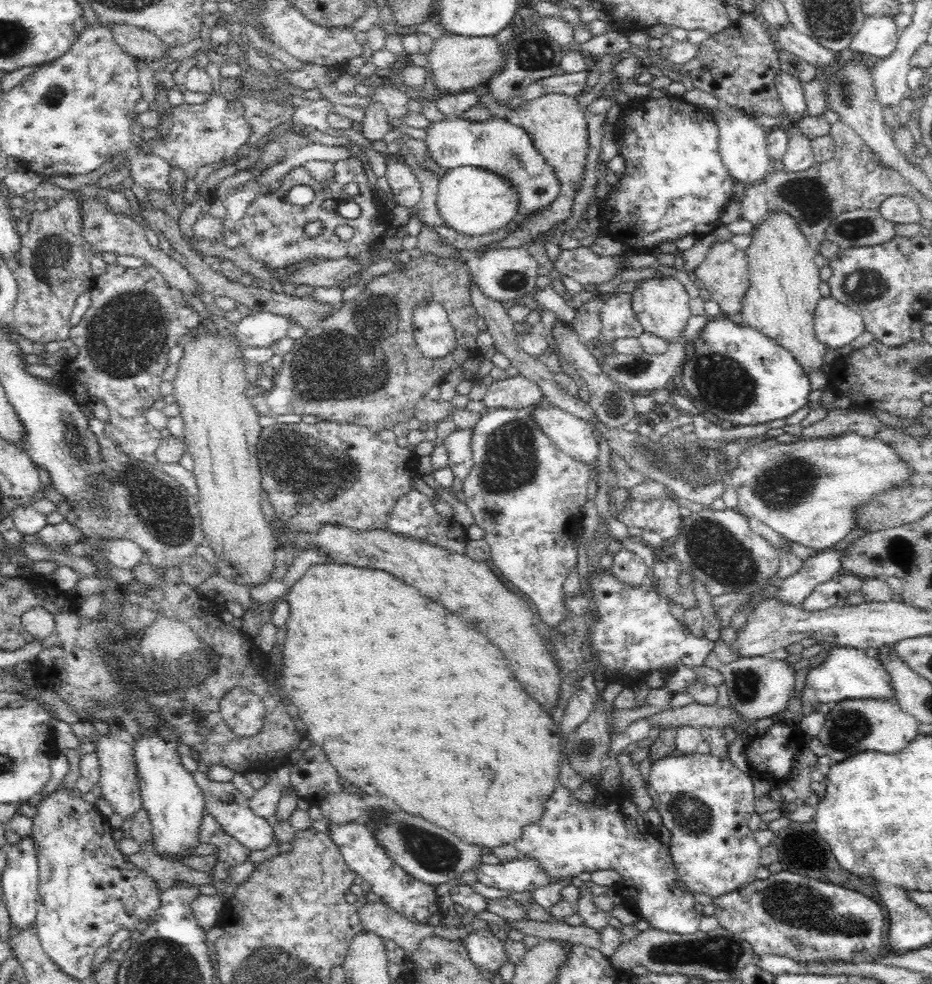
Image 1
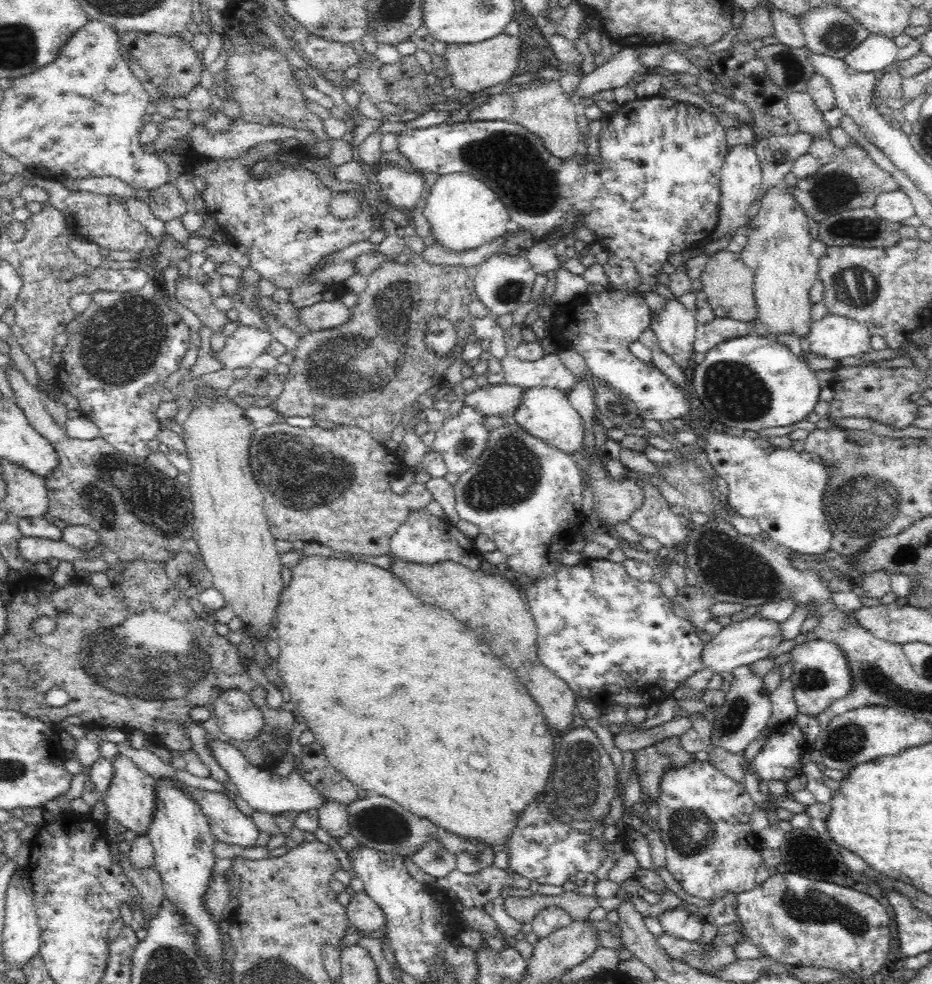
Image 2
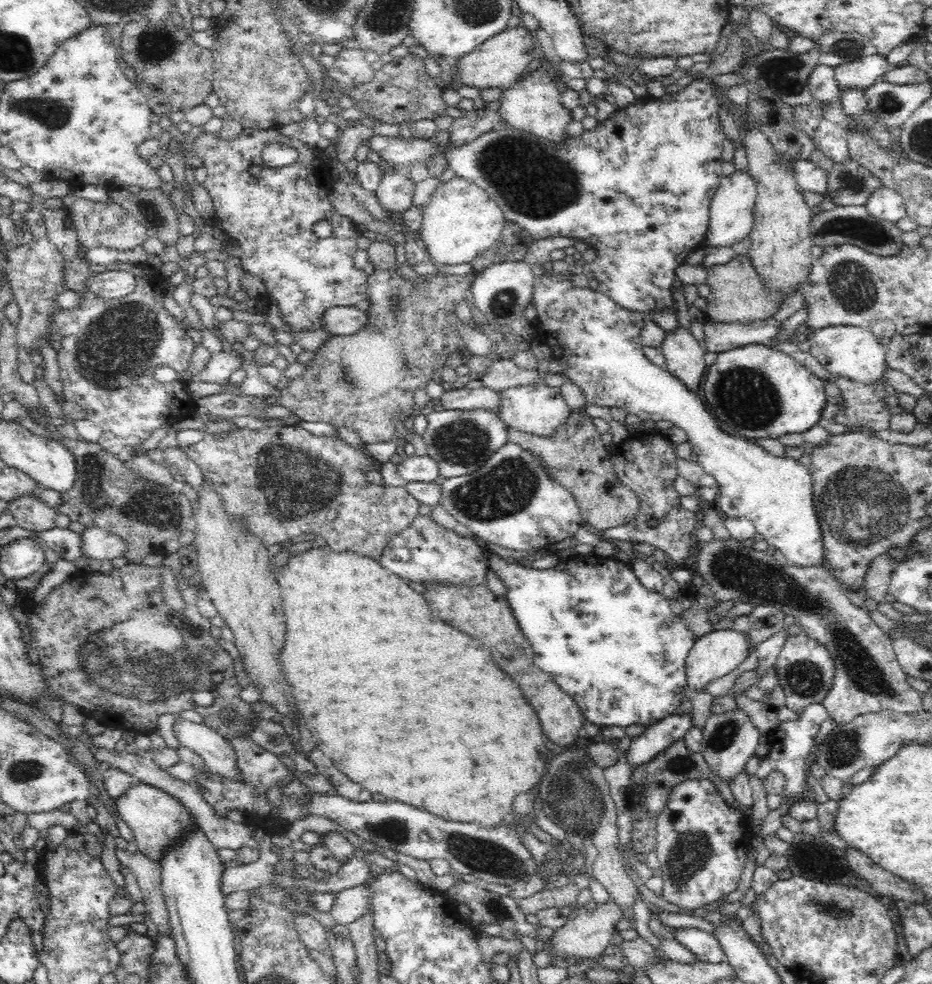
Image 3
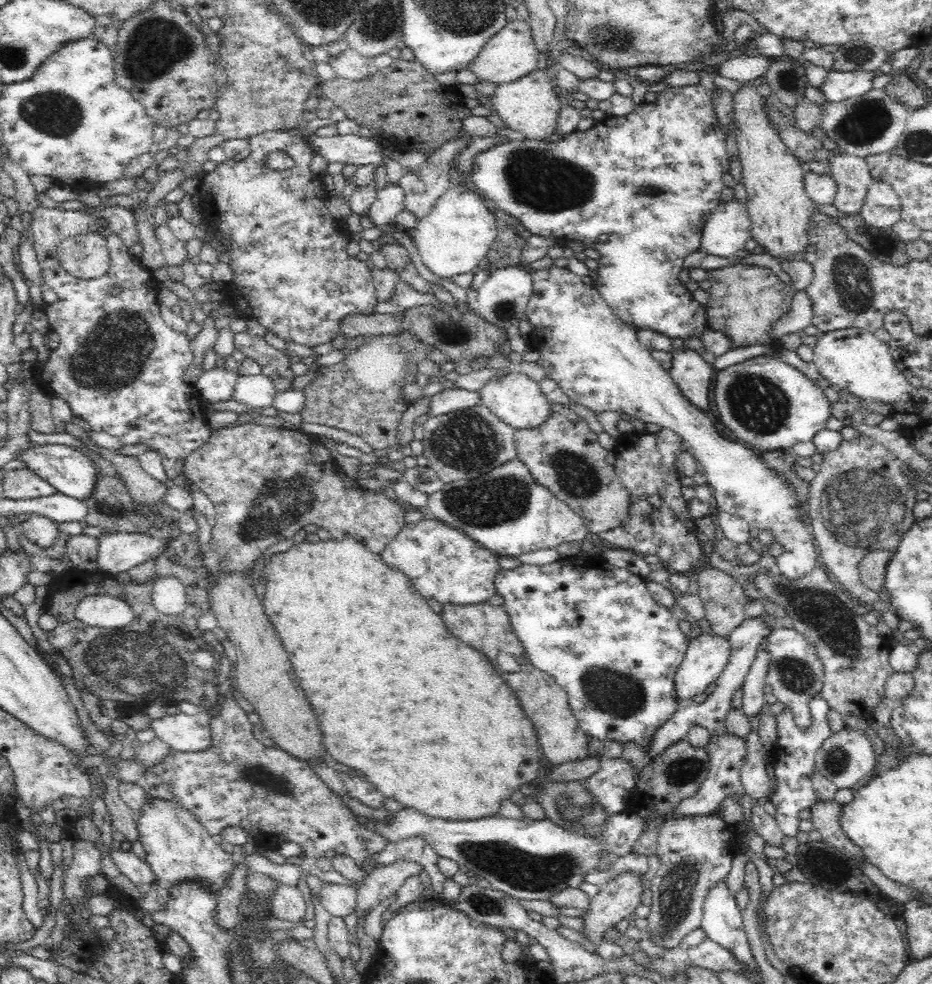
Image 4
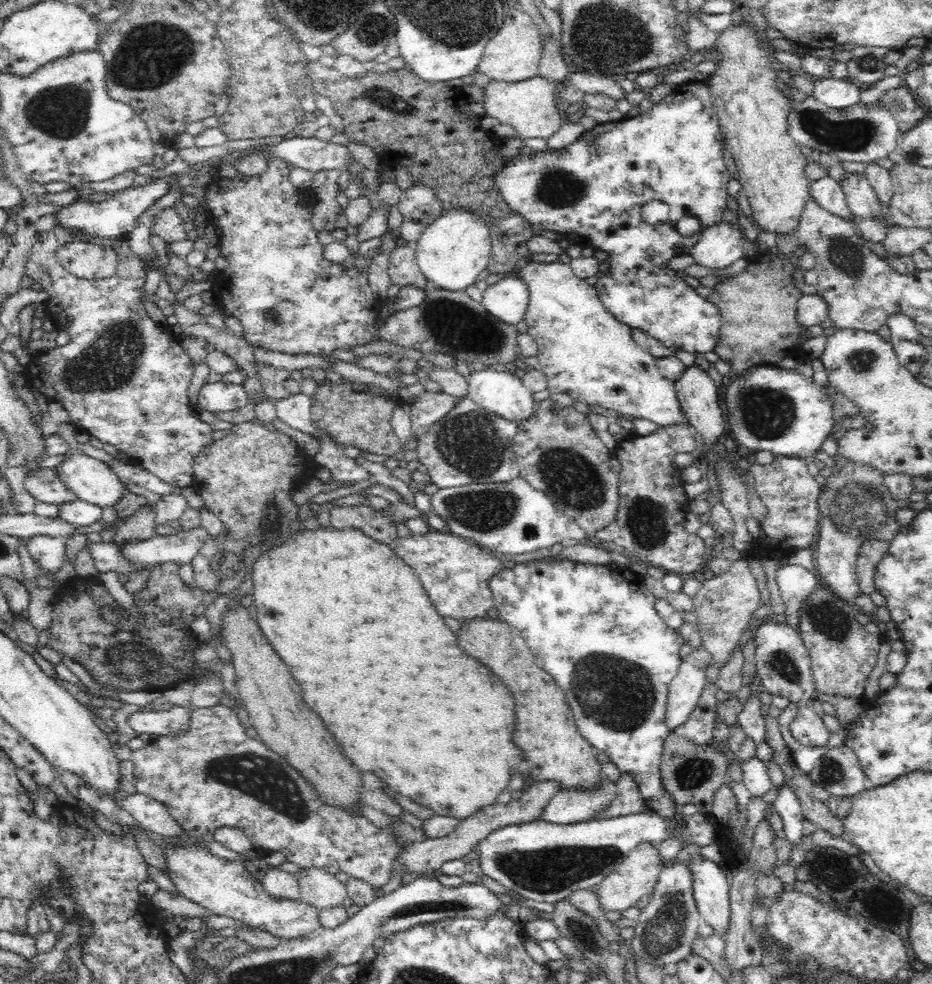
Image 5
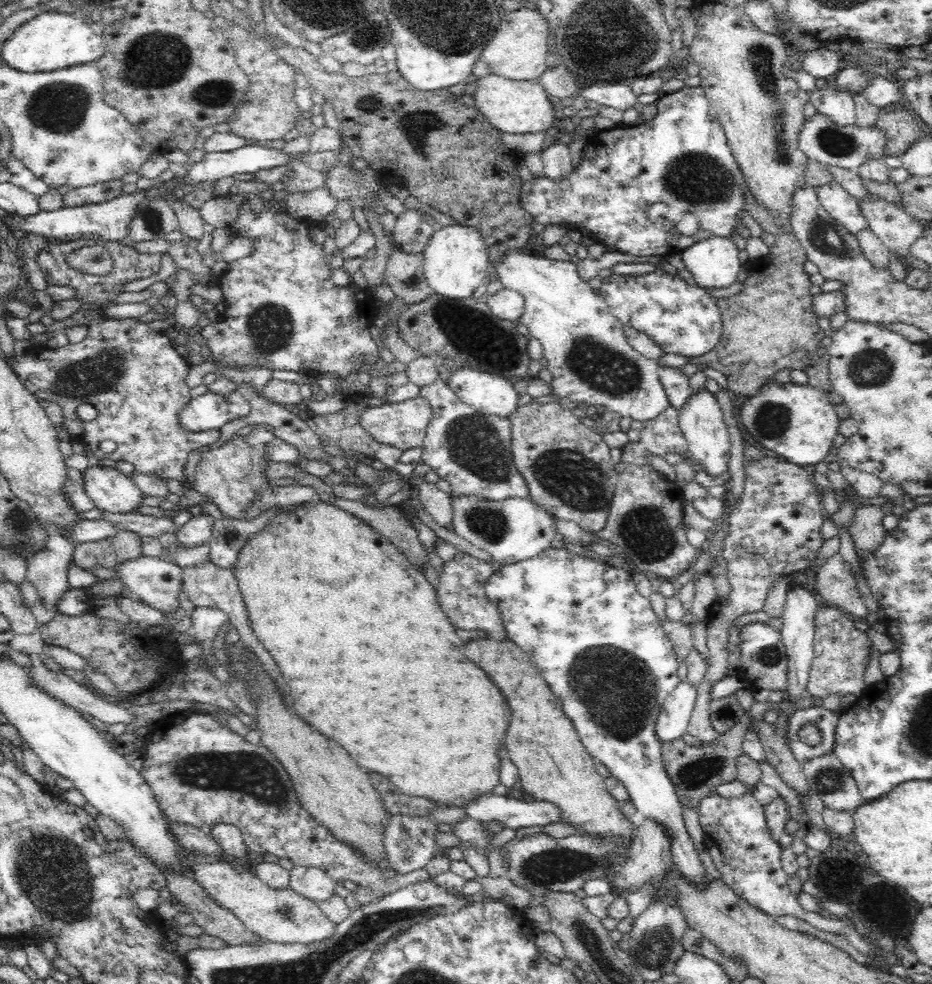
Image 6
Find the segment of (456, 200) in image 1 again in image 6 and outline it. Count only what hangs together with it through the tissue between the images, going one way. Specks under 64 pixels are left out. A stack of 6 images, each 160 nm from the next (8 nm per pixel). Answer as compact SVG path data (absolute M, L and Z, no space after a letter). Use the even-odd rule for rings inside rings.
M457 223L436 227L422 252L424 275L429 287L436 295L452 300L473 297L478 286L483 284L483 279L492 275L487 248L488 245L480 231L472 226Z

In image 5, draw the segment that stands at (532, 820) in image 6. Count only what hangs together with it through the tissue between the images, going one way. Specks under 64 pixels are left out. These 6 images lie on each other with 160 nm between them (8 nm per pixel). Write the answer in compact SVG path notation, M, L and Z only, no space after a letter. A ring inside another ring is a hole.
M604 777L600 786L594 790L570 788L566 792L558 792L536 820L544 820L551 824L575 824L588 821L613 804L613 800L617 798L617 790L610 790L608 786L614 785L617 784Z

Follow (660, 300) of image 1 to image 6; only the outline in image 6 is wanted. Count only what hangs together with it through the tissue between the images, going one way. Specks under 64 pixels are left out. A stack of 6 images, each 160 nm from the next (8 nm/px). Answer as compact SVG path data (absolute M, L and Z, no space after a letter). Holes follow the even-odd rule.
M706 389L692 393L679 412L679 425L684 438L688 441L687 457L695 463L696 467L704 469L708 474L722 475L728 468L730 441L716 395Z

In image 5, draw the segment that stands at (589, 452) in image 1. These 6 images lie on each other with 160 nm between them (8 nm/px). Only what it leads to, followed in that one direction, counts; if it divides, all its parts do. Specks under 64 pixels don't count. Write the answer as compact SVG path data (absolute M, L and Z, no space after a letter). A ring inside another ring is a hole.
M490 369L466 372L466 379L468 379L468 392L466 397L470 398L475 404L478 404L486 411L495 413L497 416L510 420L512 422L520 423L533 416L535 408L538 403L534 401L533 392L526 388L513 371L494 371Z

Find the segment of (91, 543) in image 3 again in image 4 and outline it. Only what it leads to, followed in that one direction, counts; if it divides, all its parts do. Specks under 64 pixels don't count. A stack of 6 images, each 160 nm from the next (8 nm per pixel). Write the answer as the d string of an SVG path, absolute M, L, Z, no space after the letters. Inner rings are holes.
M107 533L98 536L97 539L97 569L112 577L118 572L134 568L146 559L156 559L168 548L168 544L156 533Z

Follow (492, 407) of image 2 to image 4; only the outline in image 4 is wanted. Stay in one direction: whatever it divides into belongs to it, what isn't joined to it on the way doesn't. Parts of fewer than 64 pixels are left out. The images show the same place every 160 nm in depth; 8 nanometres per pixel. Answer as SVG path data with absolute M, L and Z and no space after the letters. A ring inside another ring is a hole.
M456 387L453 389L442 389L439 393L431 396L428 414L431 415L431 417L440 416L480 404L481 396L478 391L472 392Z

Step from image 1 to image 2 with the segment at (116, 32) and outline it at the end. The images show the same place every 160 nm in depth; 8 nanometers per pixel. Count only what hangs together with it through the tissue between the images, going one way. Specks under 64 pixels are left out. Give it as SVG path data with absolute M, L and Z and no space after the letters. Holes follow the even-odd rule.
M128 31L121 34L120 42L126 52L134 58L148 73L150 82L157 86L157 90L163 96L169 96L173 100L177 96L188 96L195 89L196 84L201 82L200 74L204 70L202 54L192 49L190 43L179 36L166 36L163 33L142 31Z

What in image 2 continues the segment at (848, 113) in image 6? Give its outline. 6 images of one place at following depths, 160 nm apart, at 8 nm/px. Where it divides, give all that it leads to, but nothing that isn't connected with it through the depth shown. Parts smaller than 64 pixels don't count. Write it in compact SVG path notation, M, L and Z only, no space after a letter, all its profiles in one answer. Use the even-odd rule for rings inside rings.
M870 33L854 50L843 59L853 70L880 75L897 63L899 47L882 33Z

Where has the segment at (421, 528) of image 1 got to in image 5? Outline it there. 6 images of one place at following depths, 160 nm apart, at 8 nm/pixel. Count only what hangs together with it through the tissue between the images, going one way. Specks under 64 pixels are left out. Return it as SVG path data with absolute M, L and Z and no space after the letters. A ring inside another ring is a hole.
M432 528L424 535L410 533L405 538L398 538L391 546L395 554L413 568L440 615L459 621L482 618L493 607L493 594L488 582L504 568L504 561L492 552L446 530Z

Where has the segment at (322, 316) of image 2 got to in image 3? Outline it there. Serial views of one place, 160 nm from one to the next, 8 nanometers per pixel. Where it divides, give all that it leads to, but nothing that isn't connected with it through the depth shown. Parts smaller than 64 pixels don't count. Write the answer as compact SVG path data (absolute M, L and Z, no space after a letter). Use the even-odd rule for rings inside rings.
M350 306L330 308L322 317L322 329L331 335L352 336L360 332L368 320L367 312Z

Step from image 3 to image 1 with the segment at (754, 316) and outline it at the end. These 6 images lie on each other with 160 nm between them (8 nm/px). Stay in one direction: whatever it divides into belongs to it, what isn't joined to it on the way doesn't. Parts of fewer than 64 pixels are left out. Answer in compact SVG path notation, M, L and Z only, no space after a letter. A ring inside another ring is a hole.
M718 241L710 246L704 262L696 268L696 277L711 294L711 299L720 306L720 312L727 316L740 316L744 306L744 296L750 286L750 274L746 251L736 248L732 241Z

